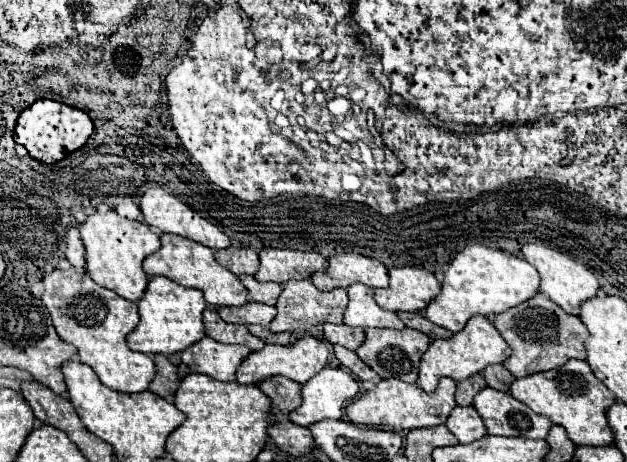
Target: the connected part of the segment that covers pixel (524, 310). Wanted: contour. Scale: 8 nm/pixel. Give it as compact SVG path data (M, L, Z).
M537 292L533 298L525 300L525 304L519 304L517 308L509 308L509 312L497 314L493 318L493 326L513 350L513 354L503 362L503 366L517 378L529 376L533 372L559 368L569 358L585 360L583 342L589 338L585 324L577 316L569 316L543 292Z

